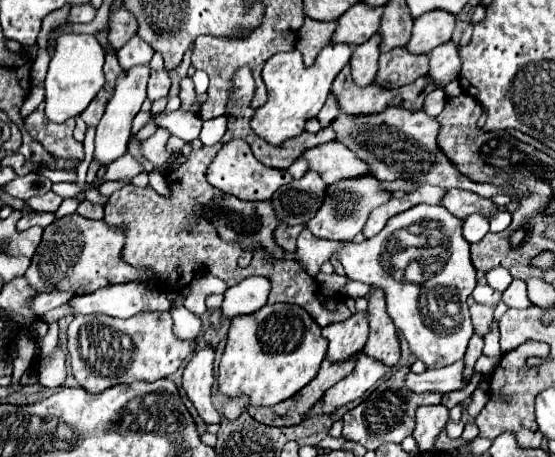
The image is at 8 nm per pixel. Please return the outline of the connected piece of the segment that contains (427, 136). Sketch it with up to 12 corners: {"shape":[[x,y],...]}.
{"shape":[[389,108],[333,124],[337,140],[379,180],[475,184],[441,152],[441,126],[423,110]]}

